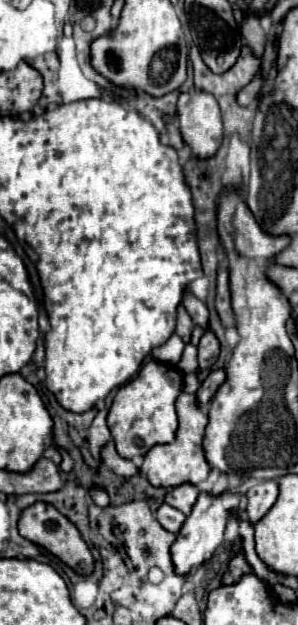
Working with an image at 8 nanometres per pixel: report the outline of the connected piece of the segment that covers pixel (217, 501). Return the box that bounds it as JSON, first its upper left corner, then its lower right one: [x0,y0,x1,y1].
[171,490,243,574]

